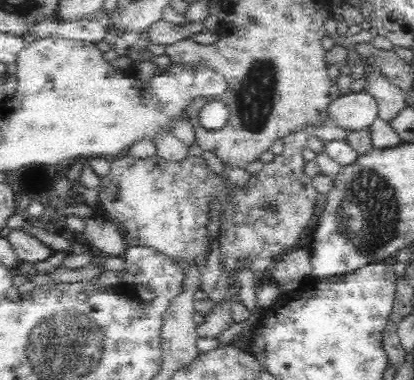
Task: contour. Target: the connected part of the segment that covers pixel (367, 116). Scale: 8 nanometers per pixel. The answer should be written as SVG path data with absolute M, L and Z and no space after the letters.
M366 90L341 95L330 104L330 118L347 130L372 126L379 114L379 105Z

